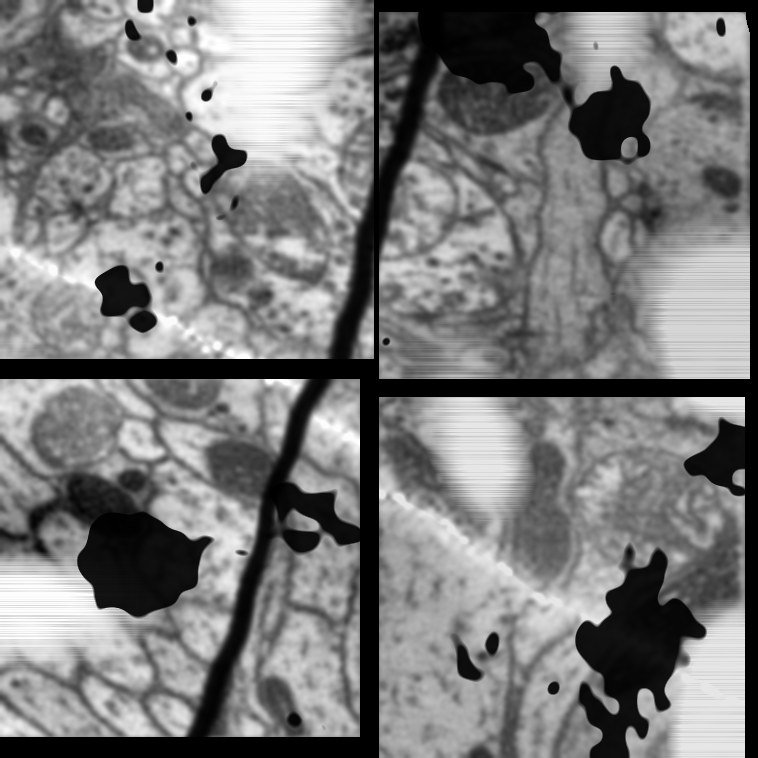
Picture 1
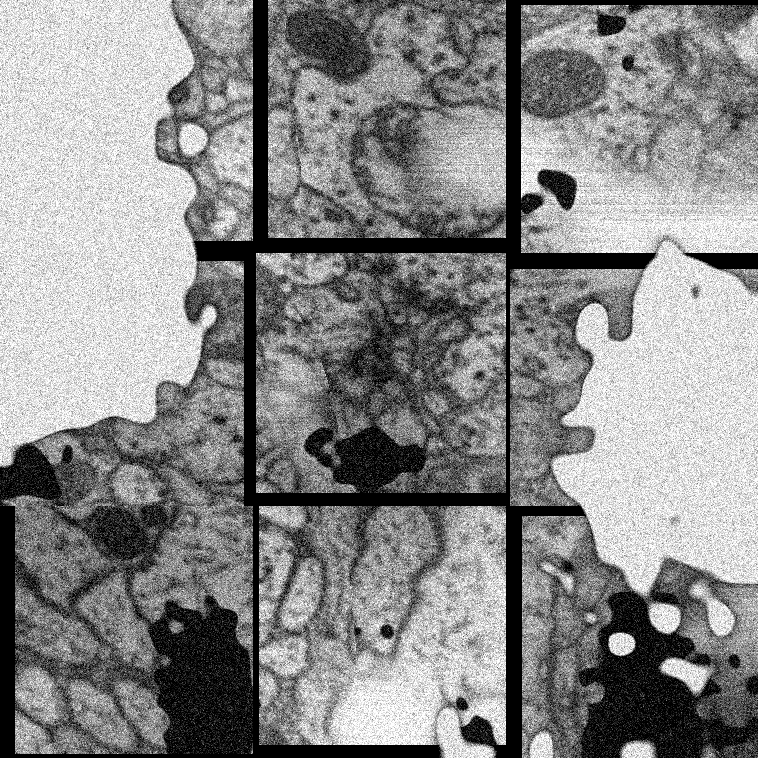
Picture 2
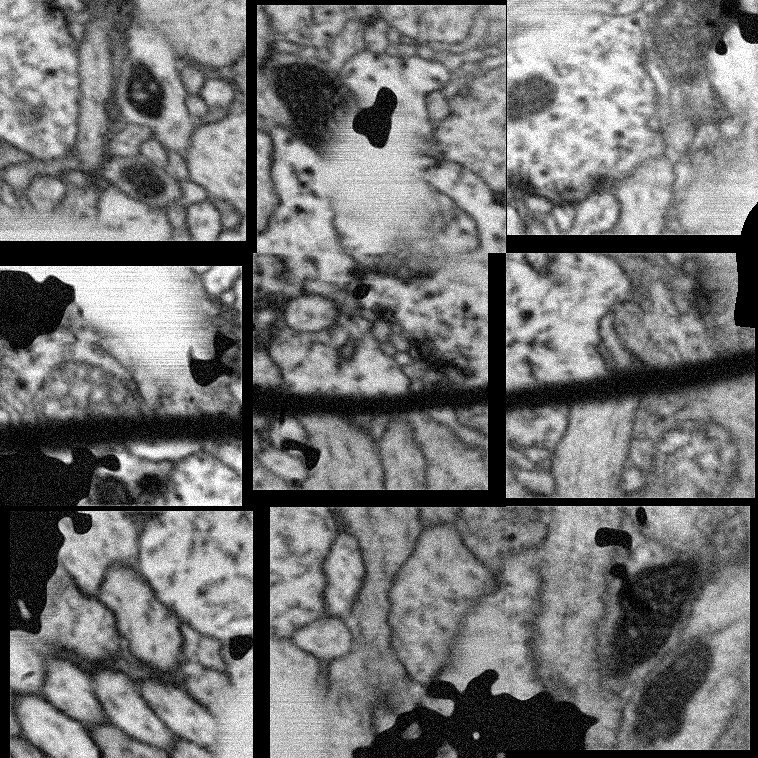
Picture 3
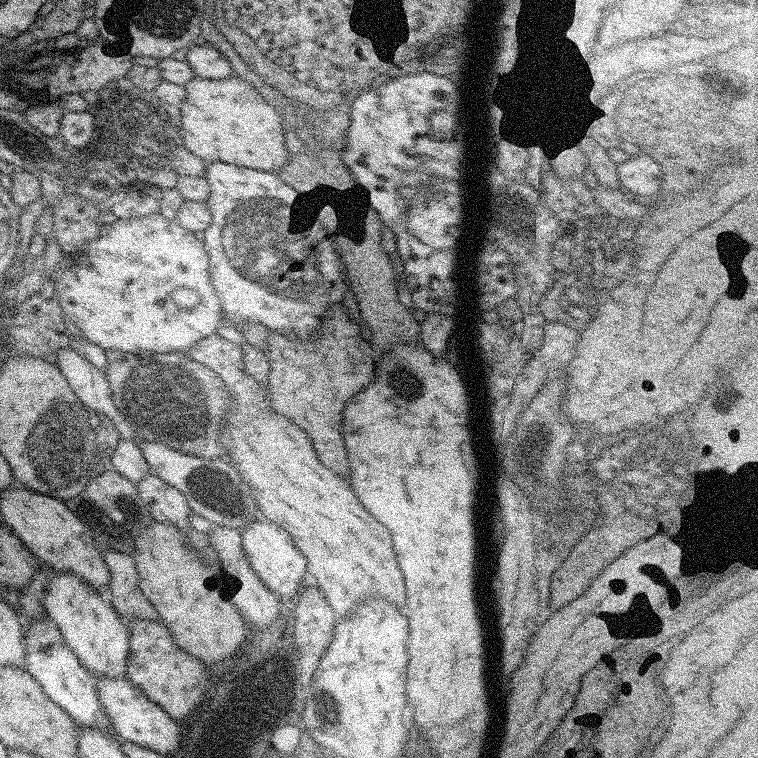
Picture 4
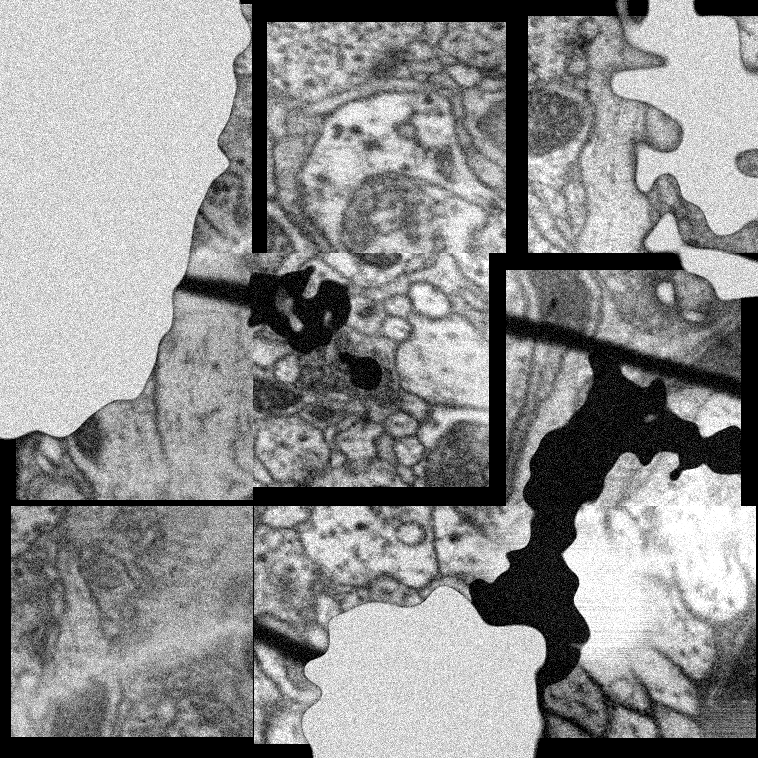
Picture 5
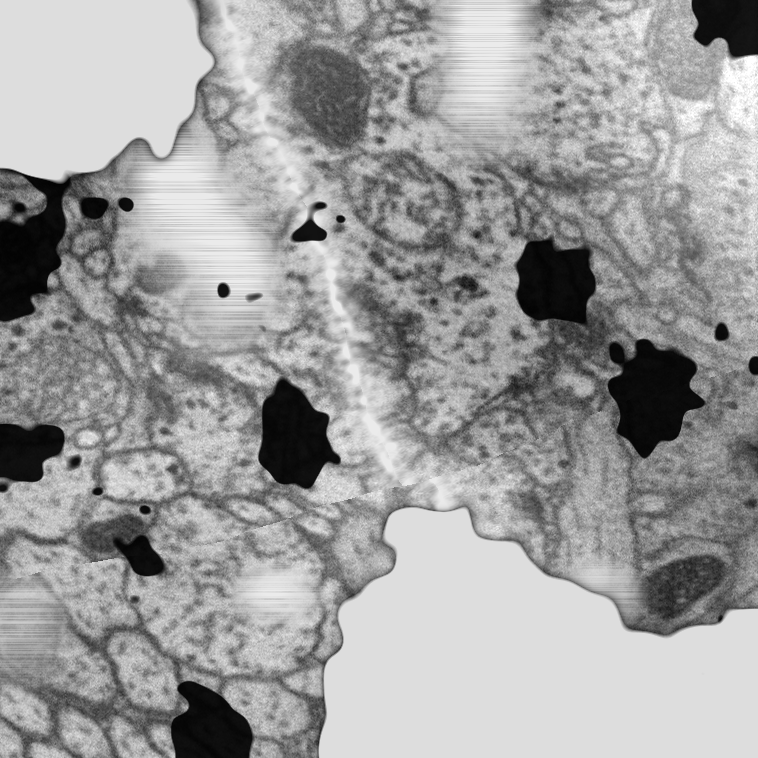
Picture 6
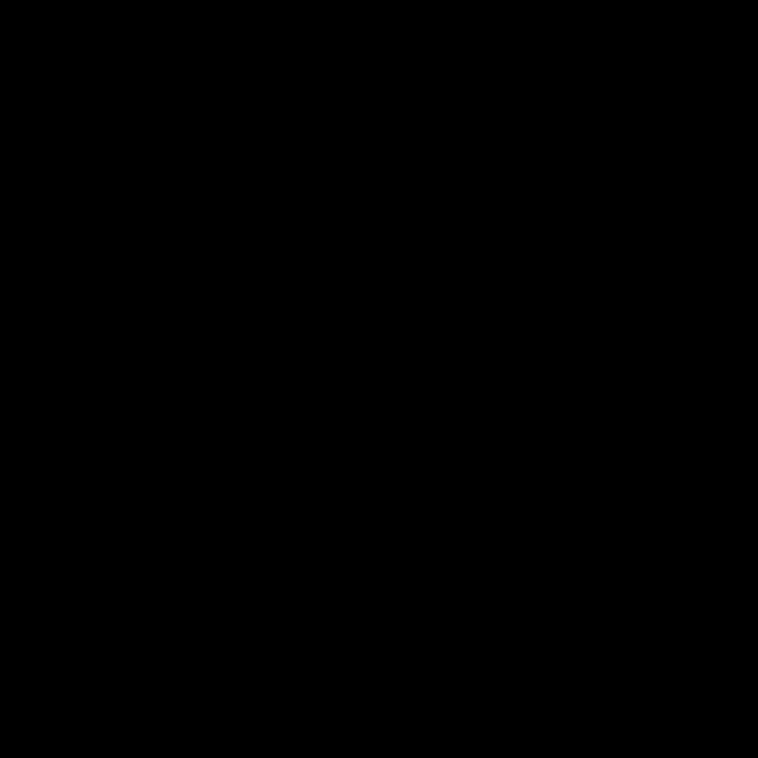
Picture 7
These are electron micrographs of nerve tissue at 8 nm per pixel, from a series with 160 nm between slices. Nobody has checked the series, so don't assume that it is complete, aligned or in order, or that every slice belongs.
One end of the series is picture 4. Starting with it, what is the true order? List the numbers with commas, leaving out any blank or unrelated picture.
4, 5, 1, 2, 3, 6

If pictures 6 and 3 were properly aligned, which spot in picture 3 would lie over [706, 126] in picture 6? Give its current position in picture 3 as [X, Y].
[705, 131]

